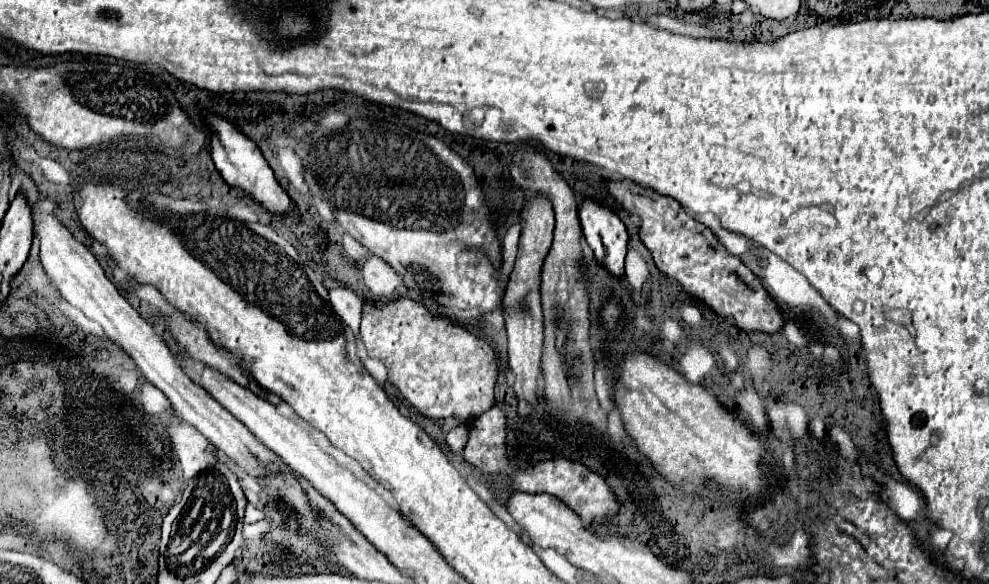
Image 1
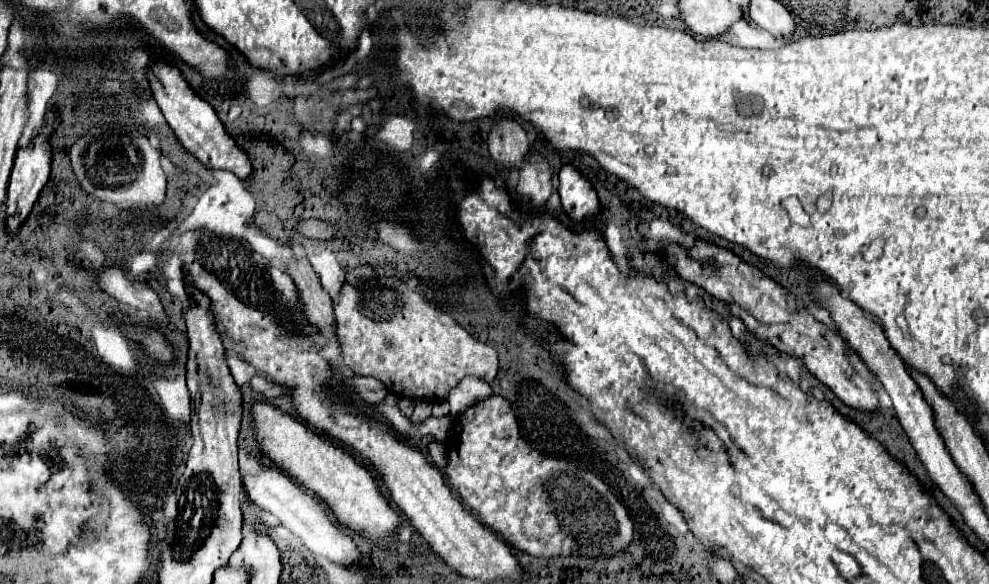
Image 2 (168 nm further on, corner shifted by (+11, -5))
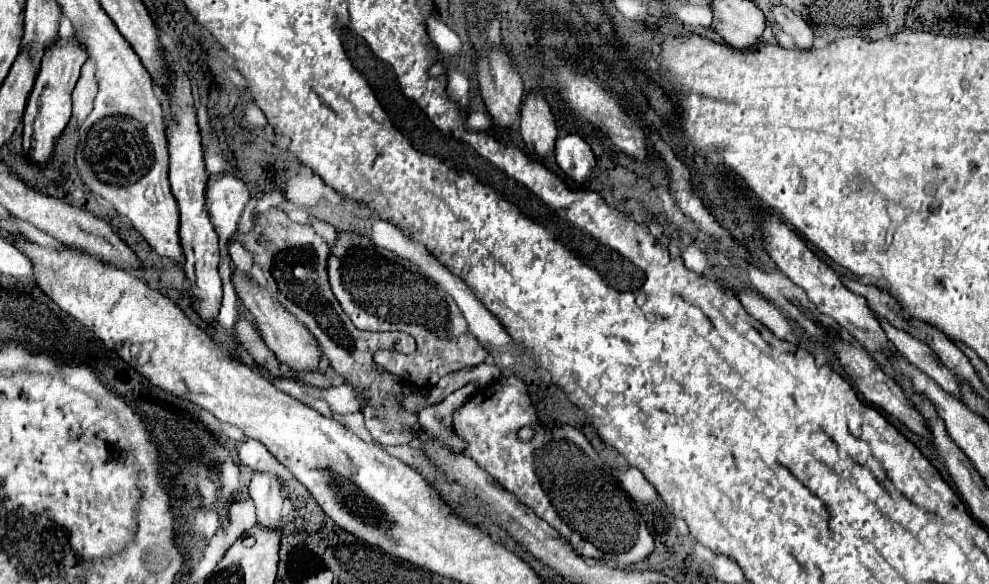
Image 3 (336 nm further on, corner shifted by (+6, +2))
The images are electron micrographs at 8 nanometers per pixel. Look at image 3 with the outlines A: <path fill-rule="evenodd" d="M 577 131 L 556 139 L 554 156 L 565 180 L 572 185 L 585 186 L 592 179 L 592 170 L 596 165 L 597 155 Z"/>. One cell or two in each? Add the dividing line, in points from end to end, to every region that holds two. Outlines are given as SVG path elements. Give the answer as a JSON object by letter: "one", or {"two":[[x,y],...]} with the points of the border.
{"A":"one"}

